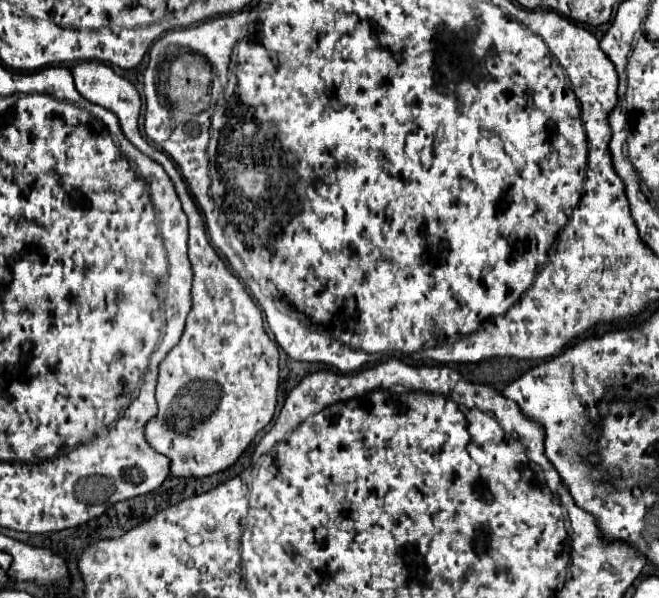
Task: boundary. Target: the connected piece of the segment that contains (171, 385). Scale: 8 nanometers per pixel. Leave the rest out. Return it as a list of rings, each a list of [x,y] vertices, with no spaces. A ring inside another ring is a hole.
[[[100,62],[72,66],[76,90],[92,104],[114,112],[124,136],[148,158],[156,160],[176,186],[176,194],[188,216],[188,258],[194,270],[192,310],[186,330],[168,356],[160,362],[156,402],[158,414],[146,422],[146,442],[170,458],[170,474],[178,478],[204,478],[230,468],[252,438],[272,420],[278,398],[278,346],[264,330],[262,312],[246,292],[244,284],[228,270],[208,242],[204,220],[172,160],[150,146],[140,130],[140,94],[126,78]],[[214,382],[214,384],[196,384]]]

